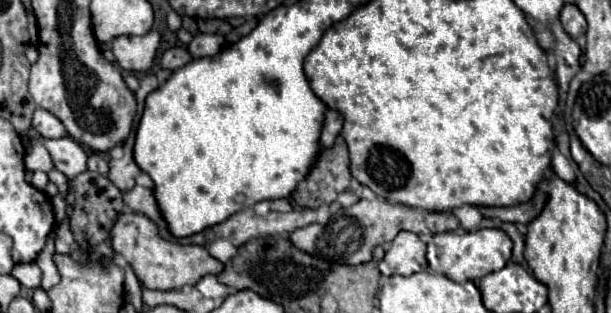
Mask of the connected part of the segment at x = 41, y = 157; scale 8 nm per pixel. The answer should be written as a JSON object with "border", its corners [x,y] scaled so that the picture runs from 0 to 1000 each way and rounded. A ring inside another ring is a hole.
{"border":[[[49,450],[52,457],[52,482],[43,495],[39,521],[43,521],[43,540],[49,546],[72,546],[72,553],[82,553],[88,540],[88,514],[82,502],[82,489],[75,482],[75,470],[62,450]]]}

